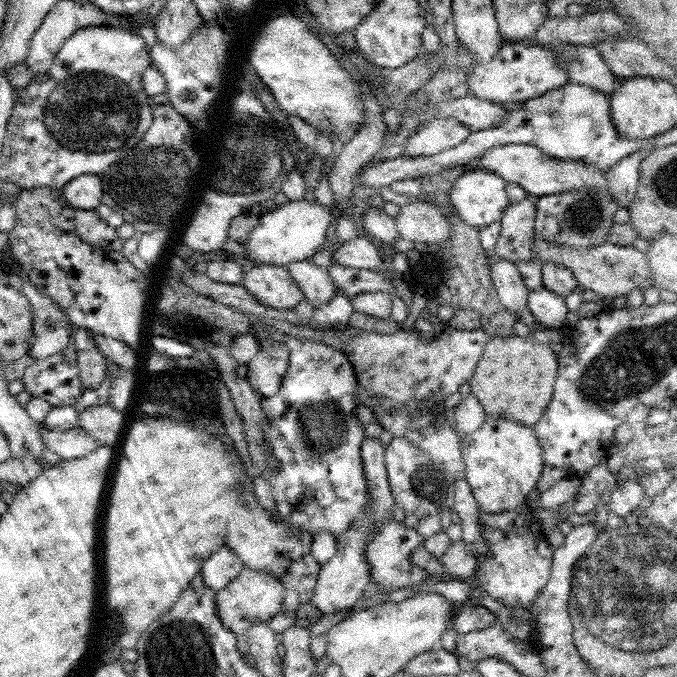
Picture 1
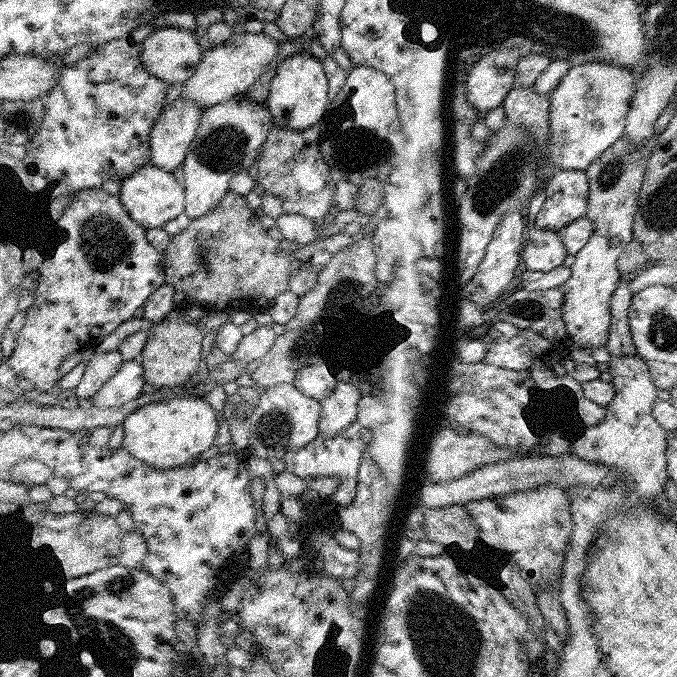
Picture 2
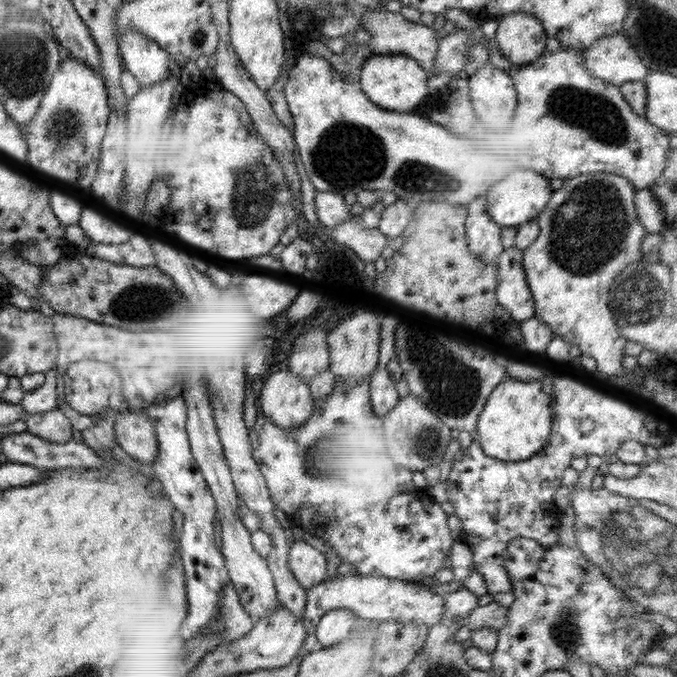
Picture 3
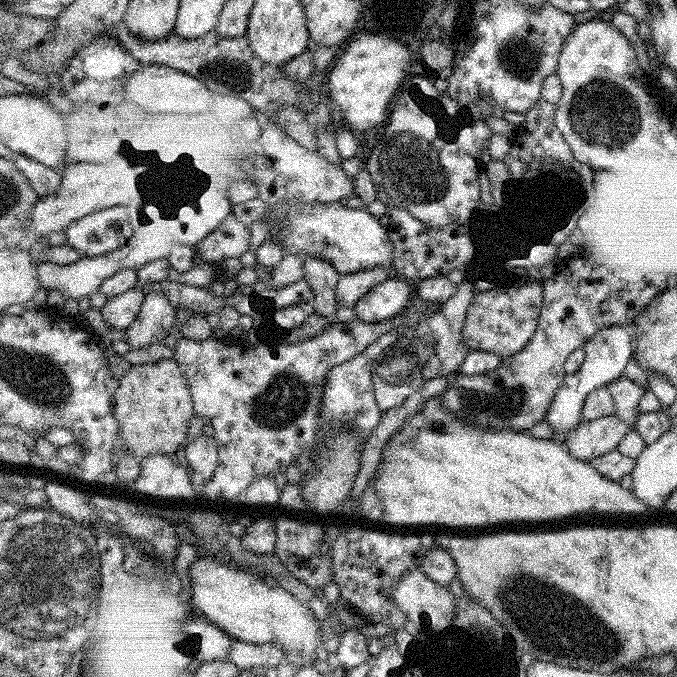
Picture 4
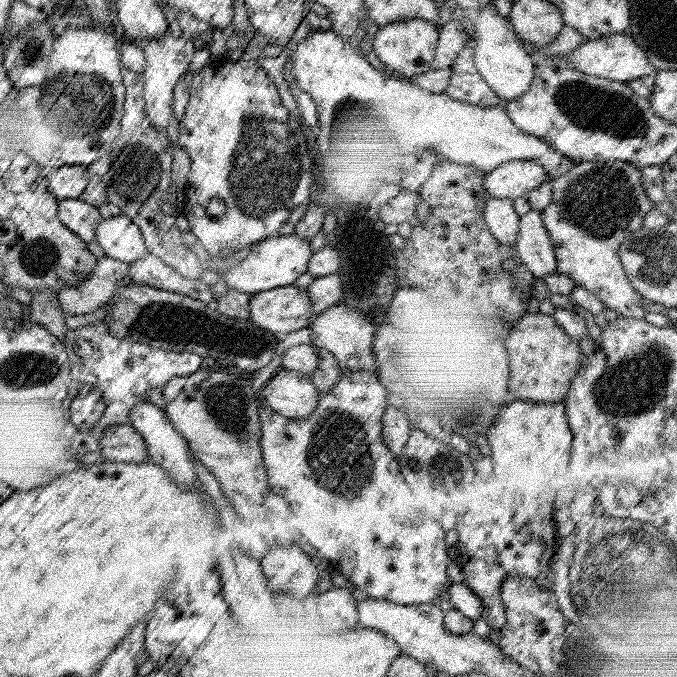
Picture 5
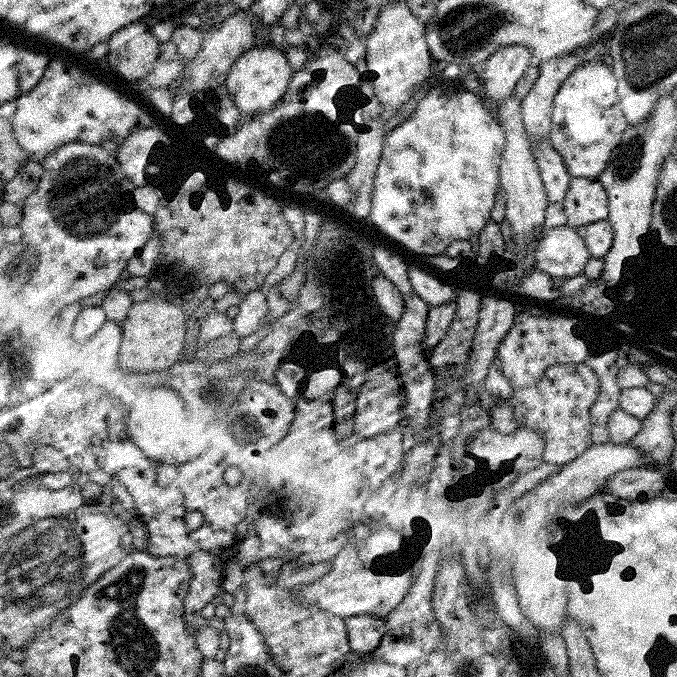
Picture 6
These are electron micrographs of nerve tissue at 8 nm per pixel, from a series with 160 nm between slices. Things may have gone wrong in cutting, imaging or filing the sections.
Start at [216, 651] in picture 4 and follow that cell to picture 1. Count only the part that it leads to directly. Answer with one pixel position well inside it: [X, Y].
[491, 642]

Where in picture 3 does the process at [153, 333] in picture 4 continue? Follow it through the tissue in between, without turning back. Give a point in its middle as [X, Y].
[481, 239]

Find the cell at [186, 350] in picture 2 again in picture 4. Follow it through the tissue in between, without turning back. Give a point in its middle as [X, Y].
[154, 404]

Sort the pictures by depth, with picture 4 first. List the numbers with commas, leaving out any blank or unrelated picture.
4, 1, 5, 3, 6, 2

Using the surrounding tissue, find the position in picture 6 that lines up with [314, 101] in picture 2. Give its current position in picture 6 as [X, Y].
[275, 98]

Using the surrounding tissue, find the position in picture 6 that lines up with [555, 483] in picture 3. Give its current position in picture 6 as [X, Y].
[133, 496]

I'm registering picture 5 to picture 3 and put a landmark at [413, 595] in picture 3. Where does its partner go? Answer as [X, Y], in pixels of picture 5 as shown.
[408, 614]

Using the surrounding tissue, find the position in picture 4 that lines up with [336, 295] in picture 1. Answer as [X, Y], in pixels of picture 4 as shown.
[329, 310]

